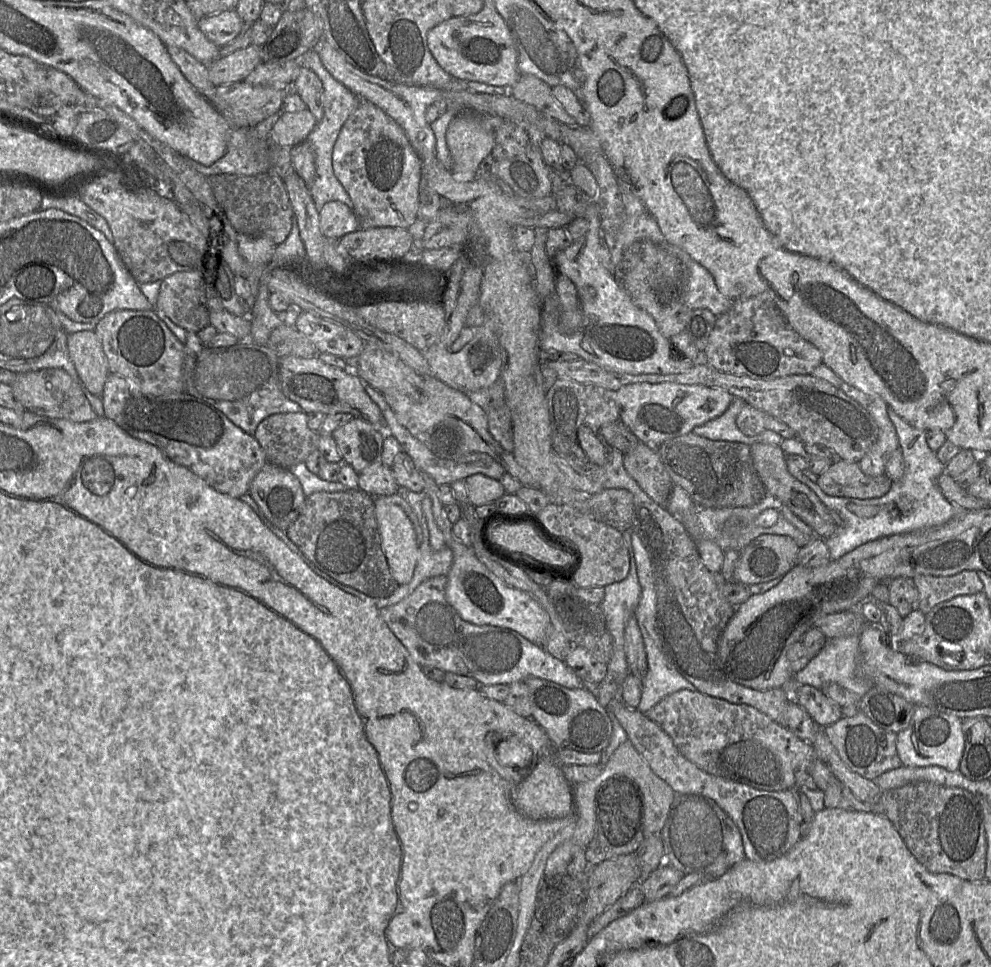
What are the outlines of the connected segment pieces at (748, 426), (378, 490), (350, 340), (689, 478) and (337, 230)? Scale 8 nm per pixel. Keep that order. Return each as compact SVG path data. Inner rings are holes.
M746 404L736 417L738 429L747 436L755 436L765 430L772 430L783 438L794 438L795 432L781 420Z
M373 465L358 475L358 489L373 497L390 496L400 491L391 467Z
M300 312L294 328L314 345L318 353L330 353L344 360L357 358L365 346L348 328L312 312Z
M689 432L666 440L657 452L673 484L689 493L699 508L751 507L767 494L747 444L711 440Z
M339 201L327 202L319 212L319 226L325 239L338 240L359 229L354 211Z

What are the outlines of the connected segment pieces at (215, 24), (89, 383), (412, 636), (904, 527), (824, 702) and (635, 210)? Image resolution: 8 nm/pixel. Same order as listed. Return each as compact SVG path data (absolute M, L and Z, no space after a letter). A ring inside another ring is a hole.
M236 9L205 16L199 28L218 47L231 43L242 31L244 21Z
M95 331L68 334L67 346L81 384L95 396L101 397L111 371Z
M446 576L429 578L397 604L379 609L382 619L419 666L469 676L480 686L510 685L535 677L569 689L583 688L583 682L565 661L551 655L542 645L506 628L463 620L446 599L446 584Z
M888 407L888 415L895 427L899 449L905 461L902 479L892 484L891 489L882 497L870 499L835 497L826 494L817 483L812 482L794 464L788 467L789 473L808 486L829 509L838 512L842 525L837 531L823 538L830 551L831 560L838 560L845 554L868 542L891 535L905 534L926 528L943 525L966 509L950 503L937 486L938 477L946 472L926 441L926 431L915 428L900 418Z
M799 686L794 694L794 701L812 717L819 727L825 728L843 717L842 708L819 688Z
M622 192L626 219L615 237L604 236L611 251L612 264L621 261L624 251L635 241L649 240L654 243L666 244L656 219L643 202L630 192Z

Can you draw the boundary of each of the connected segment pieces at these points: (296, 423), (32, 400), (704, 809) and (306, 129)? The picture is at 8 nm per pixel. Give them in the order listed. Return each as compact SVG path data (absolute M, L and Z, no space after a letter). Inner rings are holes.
M305 412L270 415L260 422L253 437L264 451L268 463L287 469L305 462L306 458L317 450L319 443L318 433L310 430L307 426L307 414Z
M45 368L18 373L16 380L10 386L25 410L35 414L77 423L91 421L98 417L86 398L82 385L63 369Z
M674 791L673 802L660 836L664 845L665 865L683 874L699 873L707 880L716 879L745 858L742 836L736 824L712 799L700 794L681 794Z
M308 110L282 111L273 127L273 141L283 148L294 148L306 140L318 121Z

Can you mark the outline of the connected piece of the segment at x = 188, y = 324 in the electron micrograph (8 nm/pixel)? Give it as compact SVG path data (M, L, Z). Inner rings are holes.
M176 272L165 277L153 305L157 313L164 313L187 332L197 333L209 325L206 282L197 272Z

